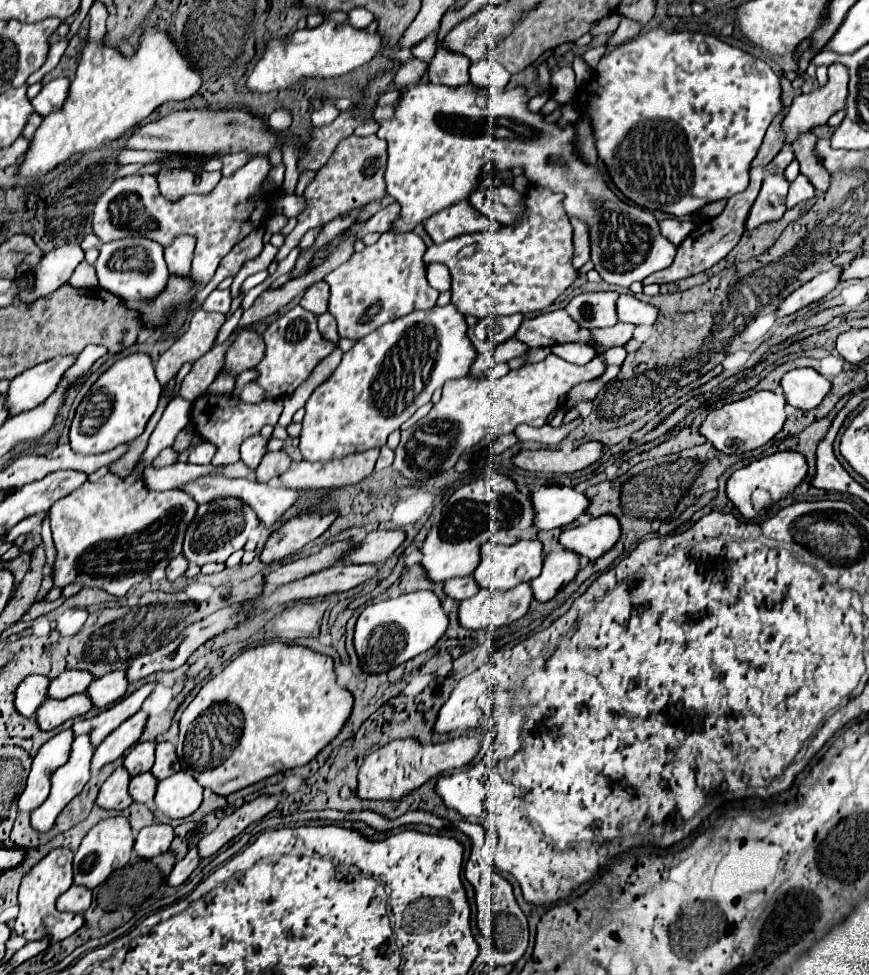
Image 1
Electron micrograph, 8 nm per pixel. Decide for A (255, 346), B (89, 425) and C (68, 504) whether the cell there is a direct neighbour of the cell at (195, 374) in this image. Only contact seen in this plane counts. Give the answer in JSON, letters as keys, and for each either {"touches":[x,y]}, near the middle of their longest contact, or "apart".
{"A":{"touches":[224,362]},"B":"apart","C":{"touches":[184,399]}}

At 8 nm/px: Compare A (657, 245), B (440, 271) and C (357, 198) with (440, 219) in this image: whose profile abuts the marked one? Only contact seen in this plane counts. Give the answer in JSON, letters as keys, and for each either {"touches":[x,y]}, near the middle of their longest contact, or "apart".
{"A":{"touches":[443,208]},"B":"apart","C":"apart"}

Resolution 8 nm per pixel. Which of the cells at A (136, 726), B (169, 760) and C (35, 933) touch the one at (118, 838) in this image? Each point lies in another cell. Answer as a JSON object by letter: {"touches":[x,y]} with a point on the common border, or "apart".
{"A":"apart","B":"apart","C":{"touches":[72,867]}}

